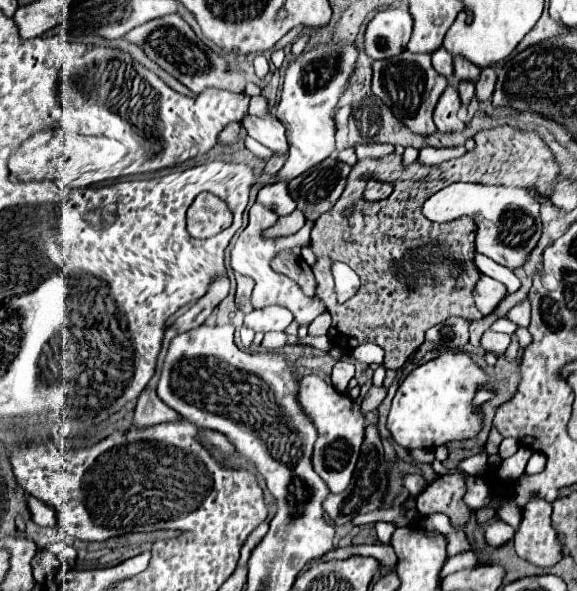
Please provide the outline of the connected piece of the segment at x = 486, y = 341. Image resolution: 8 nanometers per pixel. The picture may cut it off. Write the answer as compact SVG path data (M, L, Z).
M487 331L481 339L481 347L485 351L491 351L491 353L497 353L501 355L511 343L511 335L503 335L503 333L495 333L495 331Z

